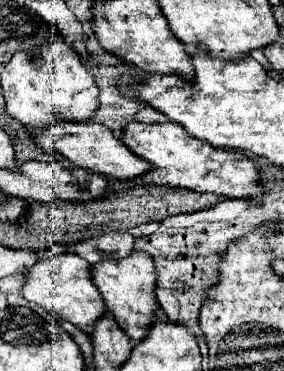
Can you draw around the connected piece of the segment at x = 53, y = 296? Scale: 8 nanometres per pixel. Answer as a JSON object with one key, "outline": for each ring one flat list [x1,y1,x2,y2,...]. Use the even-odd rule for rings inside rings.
{"outline":[[62,253,52,259,40,259,26,273,26,285,22,289,22,295,28,301,42,305,44,309,58,313,62,319,70,321,78,329,90,333,96,319,100,319,100,315,106,313,104,299,98,293,98,287,92,283,90,271,92,271,92,265,76,253]]}

